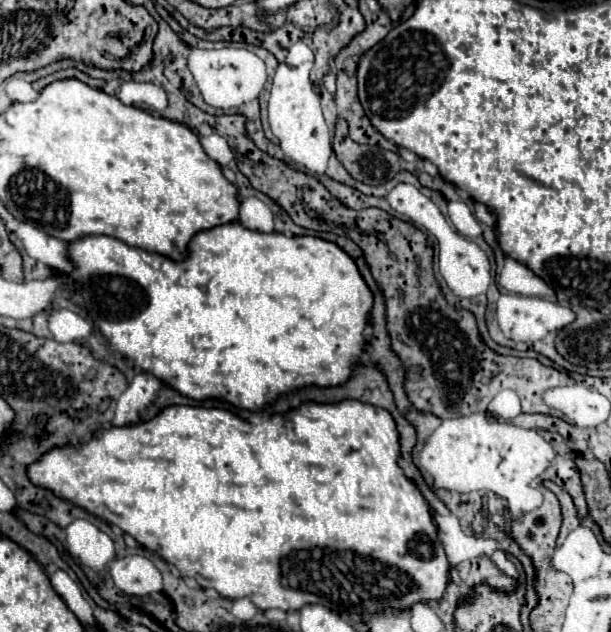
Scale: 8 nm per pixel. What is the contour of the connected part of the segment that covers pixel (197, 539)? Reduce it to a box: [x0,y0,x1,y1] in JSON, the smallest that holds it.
[27,400,451,616]

